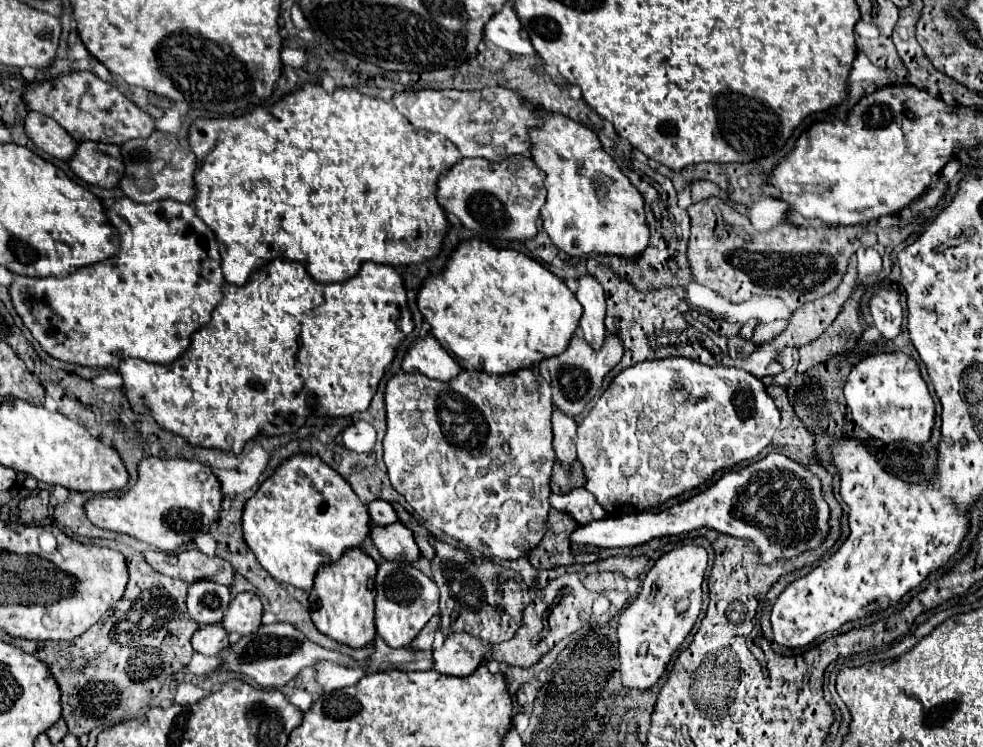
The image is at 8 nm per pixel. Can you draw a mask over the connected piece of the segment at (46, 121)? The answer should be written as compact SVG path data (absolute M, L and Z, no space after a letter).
M28 112L26 134L46 154L60 158L60 160L66 160L66 162L78 150L78 142L56 120L52 120L44 114L38 114L38 112Z

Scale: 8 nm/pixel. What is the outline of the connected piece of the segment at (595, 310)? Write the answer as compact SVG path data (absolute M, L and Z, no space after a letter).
M590 274L582 276L578 280L576 298L584 306L584 314L580 320L582 338L590 344L590 348L600 350L606 338L606 326L604 326L606 298L604 298L604 290L600 288L600 282Z

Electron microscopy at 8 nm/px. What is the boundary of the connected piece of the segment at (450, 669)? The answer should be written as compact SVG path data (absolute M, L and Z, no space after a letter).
M466 632L450 634L440 650L434 650L434 670L450 676L470 676L478 666L486 664L486 656L492 656L492 646Z

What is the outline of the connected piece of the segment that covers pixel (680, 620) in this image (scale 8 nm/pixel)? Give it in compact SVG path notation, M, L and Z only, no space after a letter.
M686 544L664 554L646 574L640 594L630 602L618 620L620 674L624 688L628 686L632 690L648 690L666 672L668 662L690 634L700 614L706 564L706 550L694 544Z

